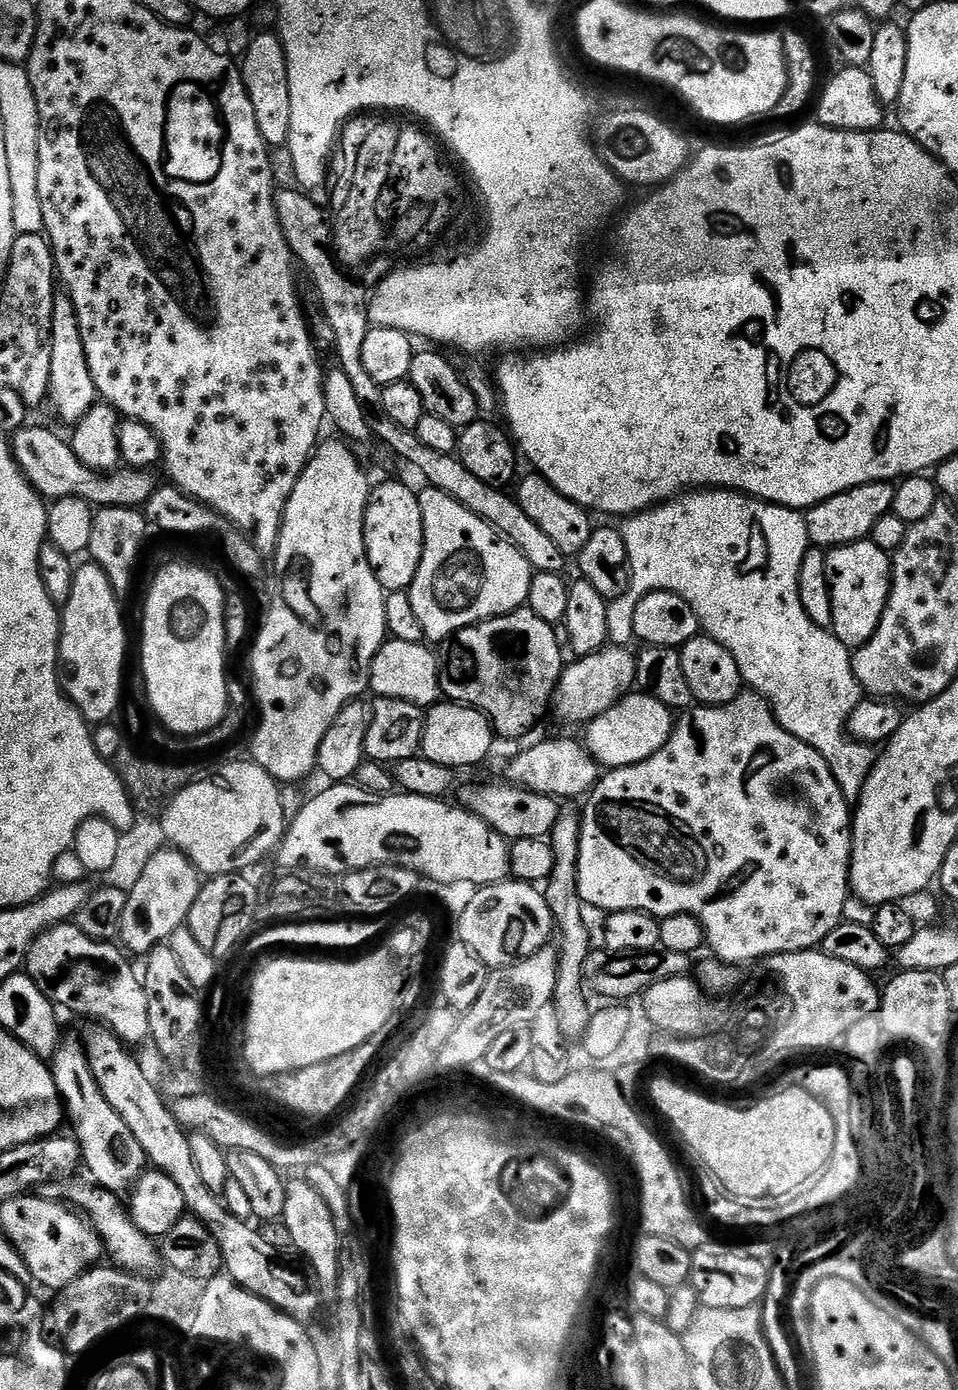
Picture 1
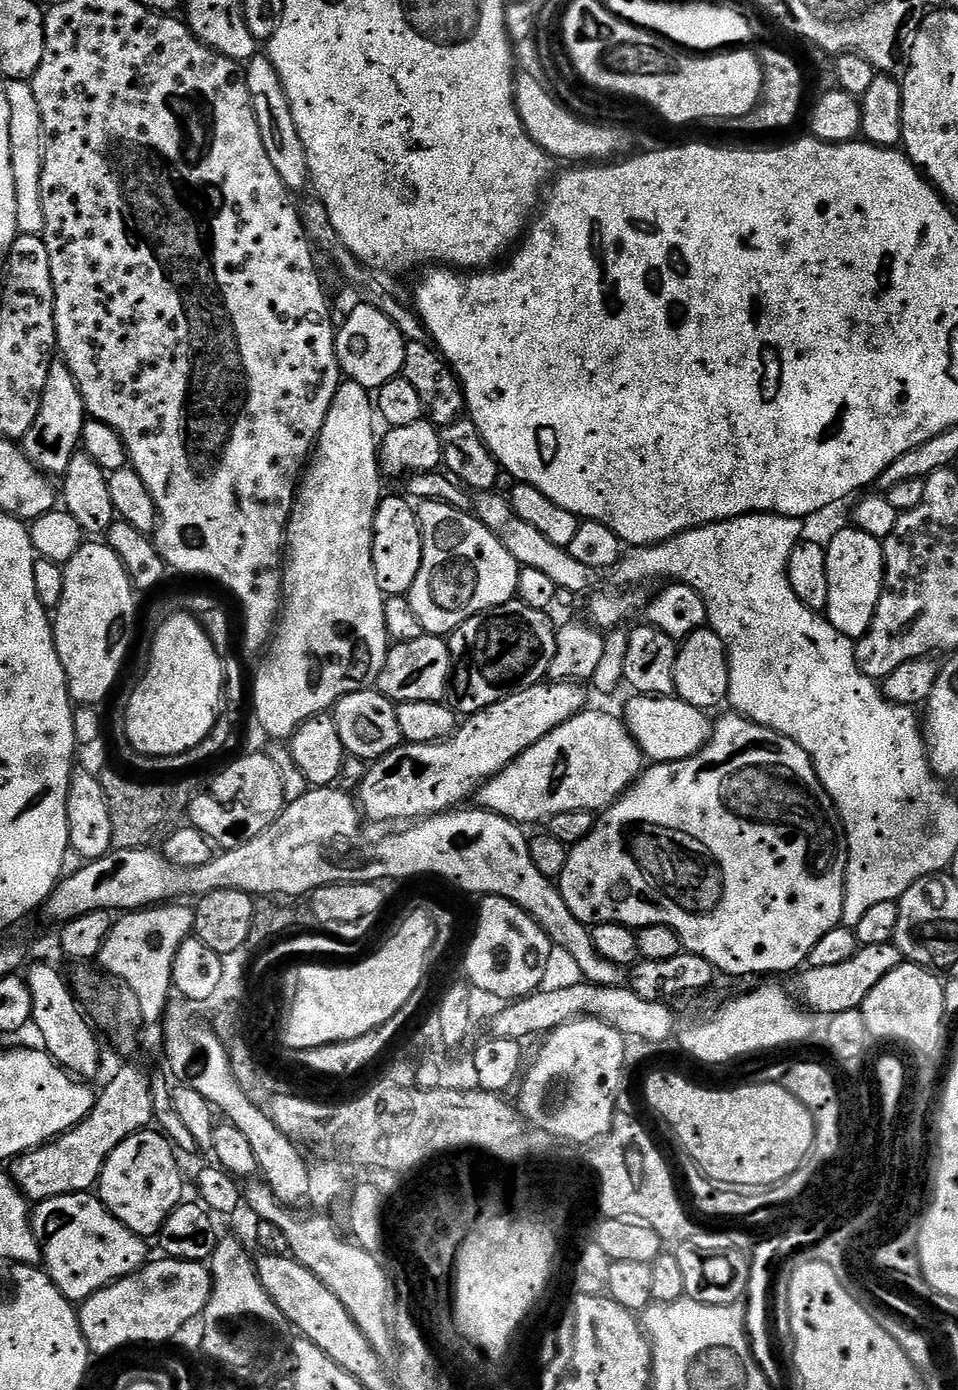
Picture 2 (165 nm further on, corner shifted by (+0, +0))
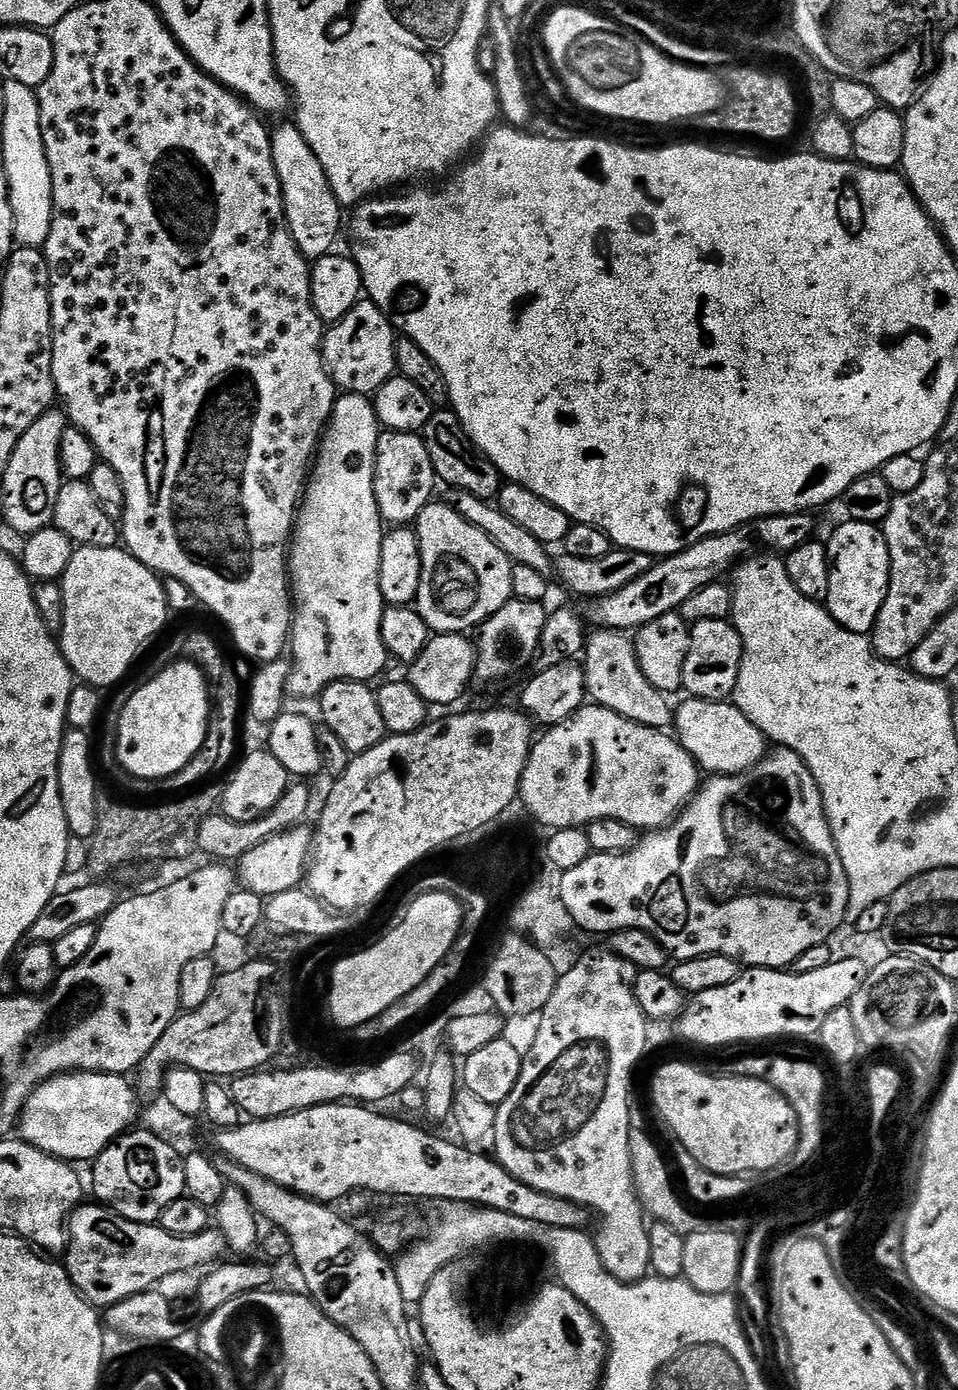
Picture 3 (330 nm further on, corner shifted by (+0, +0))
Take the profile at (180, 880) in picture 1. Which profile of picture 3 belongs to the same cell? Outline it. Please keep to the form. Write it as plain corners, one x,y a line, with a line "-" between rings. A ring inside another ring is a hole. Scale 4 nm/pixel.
289,783
278,806
274,806
274,810
270,810
267,816
263,816
260,820
234,822
223,814
214,814
210,818
206,818
206,822
202,822
202,830
198,830
199,851
201,853
204,851
208,858
215,858
220,862
232,862
242,854
247,854
249,850
254,850
254,846
266,842
266,838
276,836
279,832
285,832
291,828
301,827
307,821
304,819
307,818
308,811
312,808
312,792
304,784
307,783

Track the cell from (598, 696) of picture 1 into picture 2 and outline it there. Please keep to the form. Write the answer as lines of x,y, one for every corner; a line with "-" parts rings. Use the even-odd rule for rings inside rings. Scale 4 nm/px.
558,680
541,682
523,688
521,692
510,694
502,702
481,712
471,713
468,720
459,725
451,736
447,736
438,744
401,743
399,748
387,752
369,767
366,778
358,789
358,800
365,813
372,812
376,820
408,820
404,822
419,822
425,816
438,816
442,812
455,809
464,799
473,797
478,786
490,776
497,776
510,762
514,762
534,742
546,738
558,726
565,724
580,712
585,711
588,696
584,693
585,685
580,682

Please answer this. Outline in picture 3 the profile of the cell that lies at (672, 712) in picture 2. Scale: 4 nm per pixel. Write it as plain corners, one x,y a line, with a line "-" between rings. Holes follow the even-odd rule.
695,698
685,699
681,708
677,707
674,712
674,732
681,746
696,759
705,773
718,776
737,776
739,772
747,772
755,766
769,751
769,741
764,739
762,730
738,710
735,703
722,700
697,700

